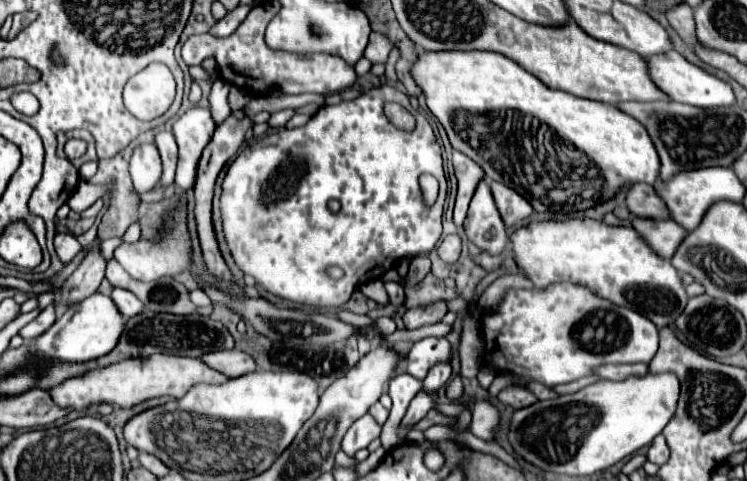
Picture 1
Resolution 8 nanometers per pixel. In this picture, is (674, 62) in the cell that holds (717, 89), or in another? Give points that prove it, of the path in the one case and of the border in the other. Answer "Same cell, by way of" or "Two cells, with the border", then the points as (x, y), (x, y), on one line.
Same cell, by way of (696, 76)

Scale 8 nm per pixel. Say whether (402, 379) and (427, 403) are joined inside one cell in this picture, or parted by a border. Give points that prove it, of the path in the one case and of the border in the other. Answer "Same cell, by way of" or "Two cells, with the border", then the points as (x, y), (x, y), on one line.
Two cells, with the border (399, 425), (406, 414), (411, 400), (423, 389)

